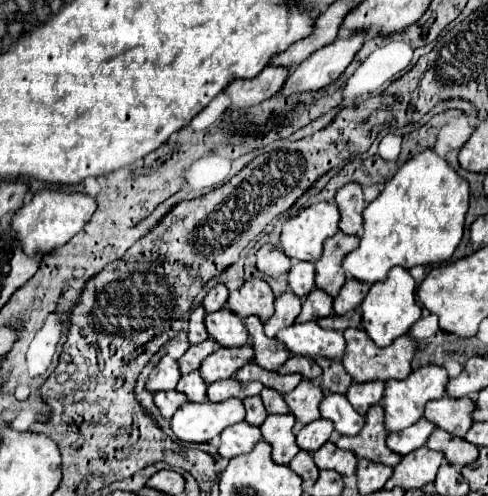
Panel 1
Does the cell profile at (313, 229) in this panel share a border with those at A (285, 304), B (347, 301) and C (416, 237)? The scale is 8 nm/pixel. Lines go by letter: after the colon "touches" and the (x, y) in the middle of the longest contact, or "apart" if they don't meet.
A: apart
B: apart
C: apart

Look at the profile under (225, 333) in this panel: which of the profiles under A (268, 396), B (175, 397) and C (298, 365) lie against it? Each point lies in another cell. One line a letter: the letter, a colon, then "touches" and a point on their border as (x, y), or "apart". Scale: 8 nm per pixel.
A: apart
B: apart
C: apart

